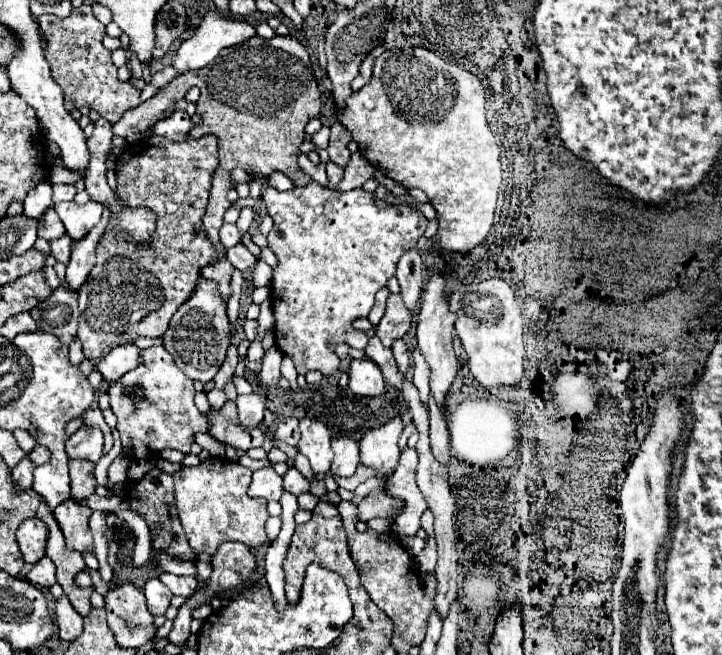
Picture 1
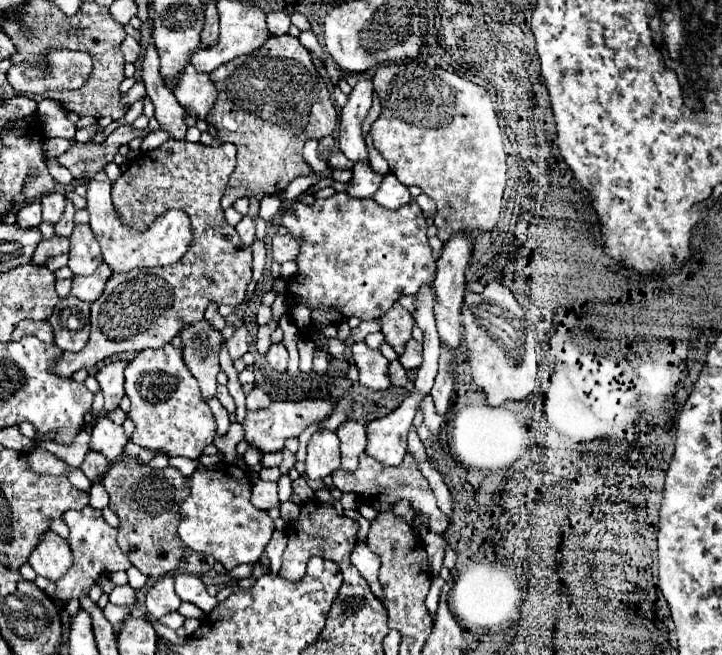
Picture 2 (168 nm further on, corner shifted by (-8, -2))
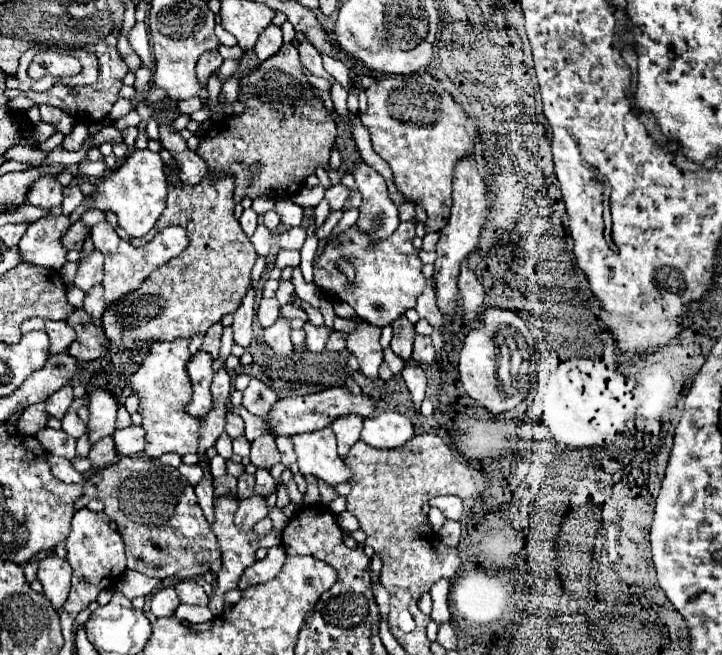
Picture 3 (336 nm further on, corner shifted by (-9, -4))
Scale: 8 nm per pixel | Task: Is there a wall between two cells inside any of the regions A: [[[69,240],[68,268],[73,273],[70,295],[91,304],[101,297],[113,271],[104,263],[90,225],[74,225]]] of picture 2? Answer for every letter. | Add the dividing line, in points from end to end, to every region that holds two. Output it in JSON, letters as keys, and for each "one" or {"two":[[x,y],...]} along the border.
{"A":{"two":[[103,264],[86,276],[75,275],[73,277]]}}

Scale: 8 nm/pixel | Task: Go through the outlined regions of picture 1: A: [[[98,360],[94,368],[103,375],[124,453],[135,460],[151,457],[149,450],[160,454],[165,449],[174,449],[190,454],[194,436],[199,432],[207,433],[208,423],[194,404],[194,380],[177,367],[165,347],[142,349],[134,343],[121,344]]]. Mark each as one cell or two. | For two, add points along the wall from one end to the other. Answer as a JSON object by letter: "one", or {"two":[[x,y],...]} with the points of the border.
{"A":{"two":[[142,349],[141,358],[137,365],[117,380],[106,384]]}}

